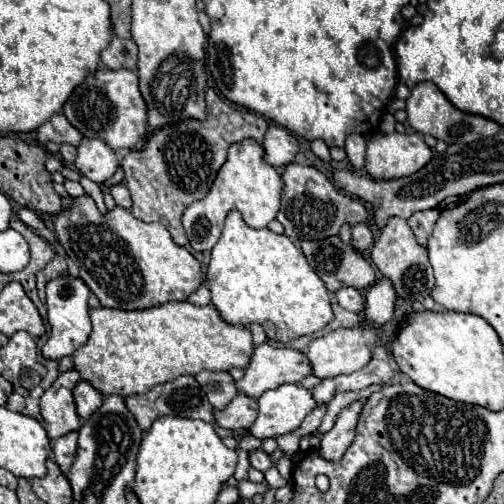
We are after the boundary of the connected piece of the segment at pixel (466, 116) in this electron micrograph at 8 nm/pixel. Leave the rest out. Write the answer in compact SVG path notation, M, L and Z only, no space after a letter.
M419 82L411 90L411 96L407 98L407 118L409 118L409 124L417 132L431 134L431 136L435 136L439 140L445 140L447 144L457 144L457 142L471 144L475 140L495 136L495 132L501 130L501 124L497 124L491 118L469 114L469 112L463 112L463 110L455 108L433 82Z

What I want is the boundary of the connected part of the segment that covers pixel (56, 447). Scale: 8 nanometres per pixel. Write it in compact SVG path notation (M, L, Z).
M67 432L53 440L53 460L59 464L63 474L69 474L69 468L77 454L77 436L79 432Z

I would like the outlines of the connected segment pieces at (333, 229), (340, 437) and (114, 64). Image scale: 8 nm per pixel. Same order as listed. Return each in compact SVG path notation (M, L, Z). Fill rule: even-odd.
M287 164L281 170L285 188L281 196L281 210L277 214L277 220L285 226L285 234L293 240L325 240L329 236L337 236L343 224L355 226L365 220L369 220L369 214L365 206L339 192L331 180L317 170L315 166L303 166L303 164Z
M353 402L347 410L343 410L337 416L335 426L321 436L321 446L319 446L319 456L329 460L329 462L339 462L349 448L351 440L355 438L355 426L359 420L363 404Z
M113 36L109 46L101 52L101 64L111 70L119 68L133 70L137 66L137 44L133 40Z

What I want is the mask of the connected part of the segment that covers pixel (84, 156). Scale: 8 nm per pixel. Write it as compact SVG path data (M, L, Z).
M83 138L77 152L79 154L77 154L75 166L77 166L79 174L87 176L89 180L93 180L97 184L111 178L119 168L117 154L101 138Z

